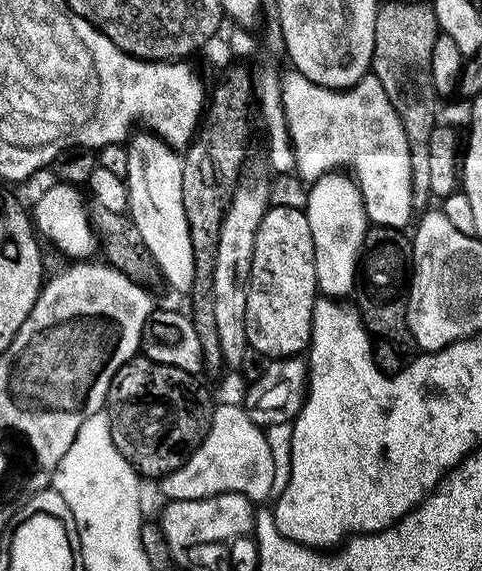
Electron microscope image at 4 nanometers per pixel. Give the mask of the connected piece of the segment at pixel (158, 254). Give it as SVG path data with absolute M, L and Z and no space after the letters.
M151 132L136 133L127 144L128 213L153 256L158 273L177 292L188 295L194 284L195 258L183 204L182 157Z

